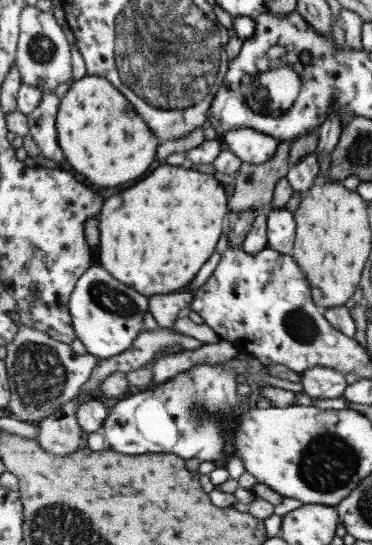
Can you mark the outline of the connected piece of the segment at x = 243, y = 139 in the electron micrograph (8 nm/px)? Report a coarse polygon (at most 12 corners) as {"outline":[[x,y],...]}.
{"outline":[[247,127],[222,140],[244,163],[272,161],[281,142]]}

